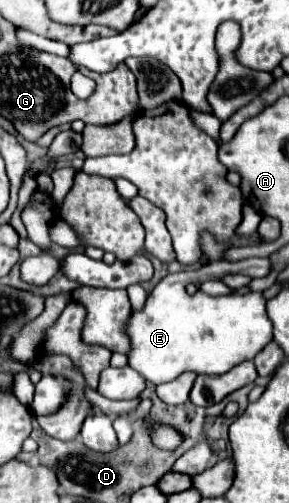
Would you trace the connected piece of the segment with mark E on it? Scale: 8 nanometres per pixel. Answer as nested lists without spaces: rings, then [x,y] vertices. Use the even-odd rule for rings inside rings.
[[[186,273],[166,275],[146,297],[146,303],[140,311],[132,311],[126,321],[126,335],[130,337],[130,353],[128,365],[136,369],[146,381],[158,385],[166,381],[174,381],[182,373],[208,373],[222,375],[230,371],[234,365],[254,359],[270,341],[272,341],[272,321],[266,315],[266,299],[260,291],[244,293],[244,295],[226,295],[212,297],[202,293],[200,289],[194,295],[188,295],[186,289]]]

